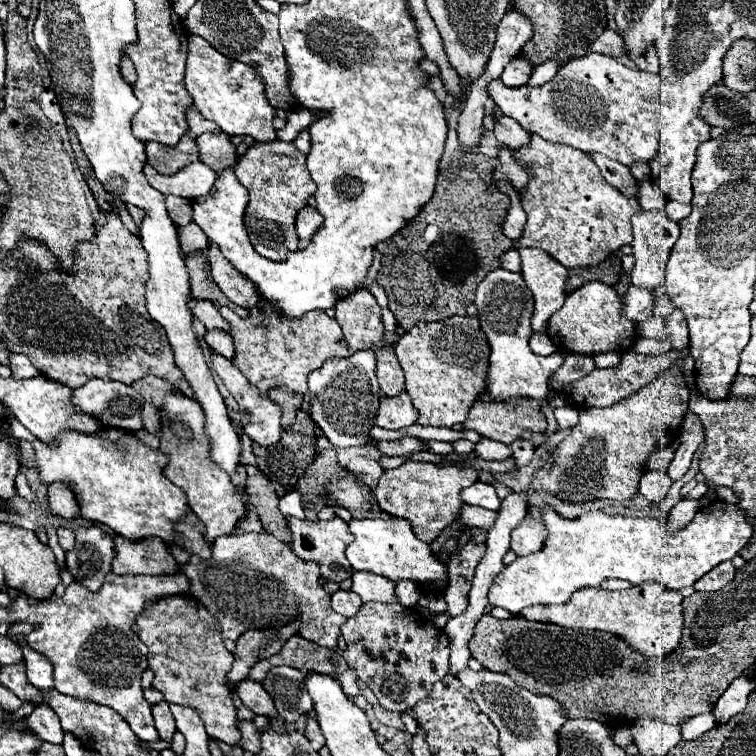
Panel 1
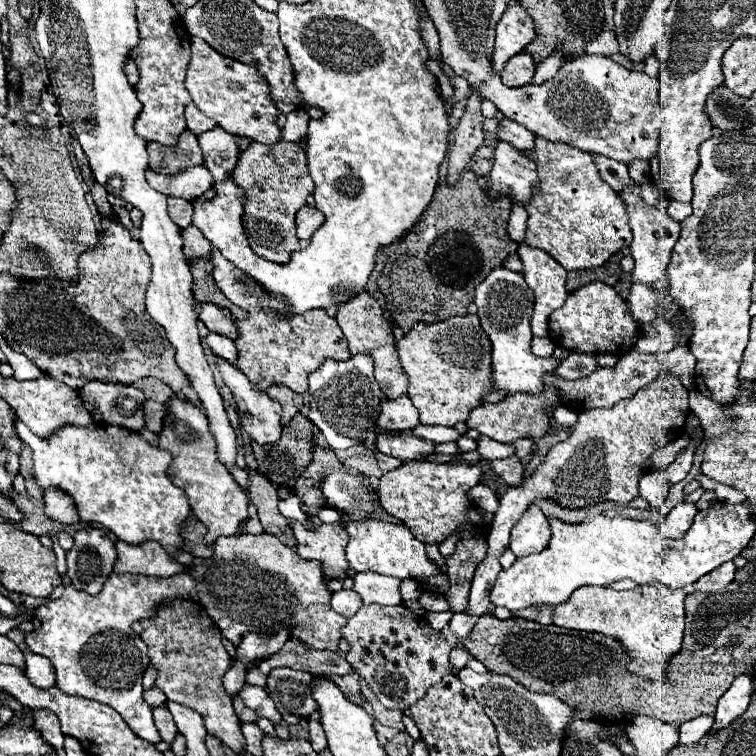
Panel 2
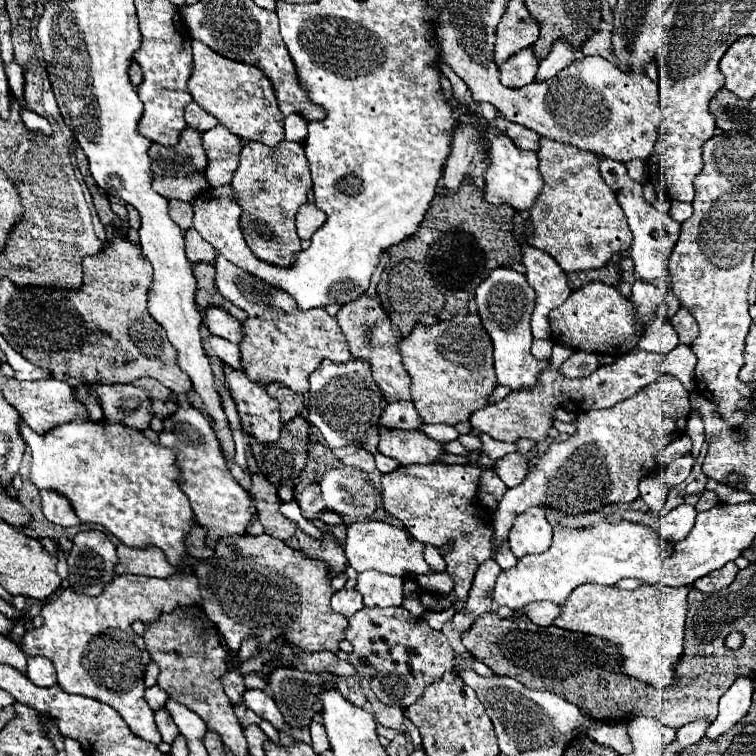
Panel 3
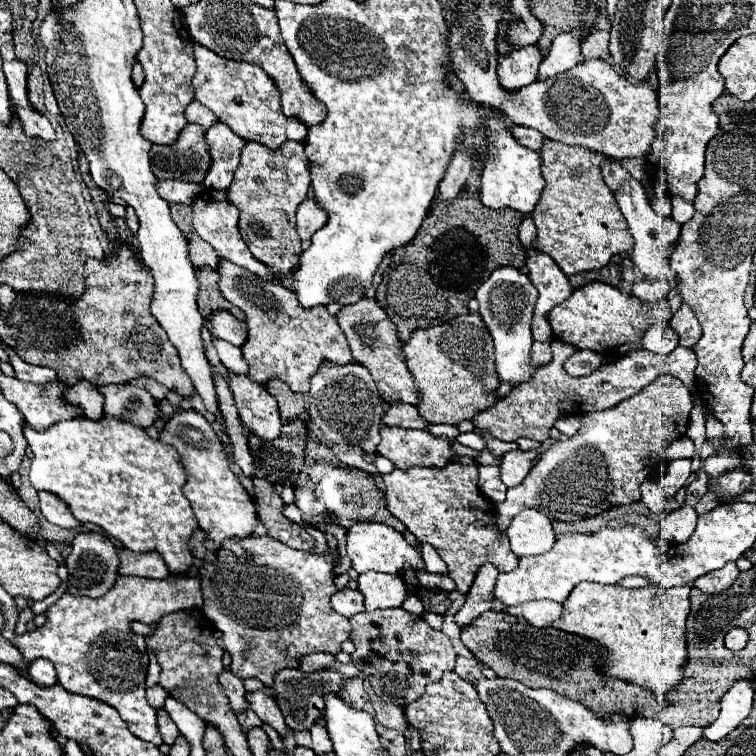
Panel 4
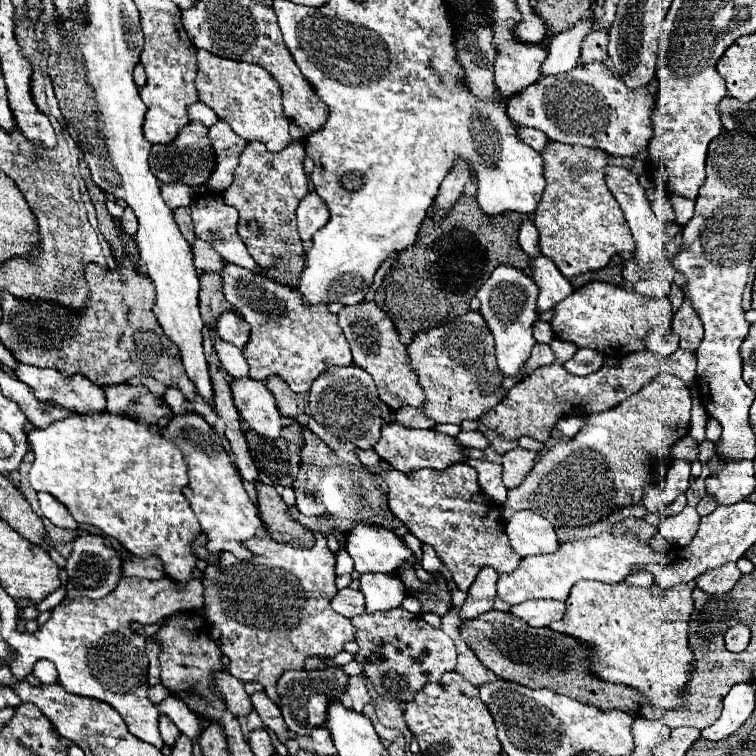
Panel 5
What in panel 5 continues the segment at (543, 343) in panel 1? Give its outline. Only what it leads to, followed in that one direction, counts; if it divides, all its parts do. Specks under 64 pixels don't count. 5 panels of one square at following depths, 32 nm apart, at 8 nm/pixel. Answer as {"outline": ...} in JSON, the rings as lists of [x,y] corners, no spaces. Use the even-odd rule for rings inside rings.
{"outline":[[[536,342],[534,348],[532,348],[532,354],[530,354],[528,362],[526,362],[526,370],[530,374],[532,370],[536,370],[540,366],[546,366],[546,364],[552,364],[552,362],[554,362],[554,352],[550,350],[550,346]]]}

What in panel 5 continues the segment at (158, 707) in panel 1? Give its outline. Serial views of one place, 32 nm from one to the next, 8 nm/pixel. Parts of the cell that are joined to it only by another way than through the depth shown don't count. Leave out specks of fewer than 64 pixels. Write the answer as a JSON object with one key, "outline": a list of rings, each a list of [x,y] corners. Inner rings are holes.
{"outline":[[[160,716],[160,734],[164,738],[164,744],[172,748],[176,738],[180,736],[180,730],[176,728],[176,724],[172,720],[168,720],[168,716]]]}

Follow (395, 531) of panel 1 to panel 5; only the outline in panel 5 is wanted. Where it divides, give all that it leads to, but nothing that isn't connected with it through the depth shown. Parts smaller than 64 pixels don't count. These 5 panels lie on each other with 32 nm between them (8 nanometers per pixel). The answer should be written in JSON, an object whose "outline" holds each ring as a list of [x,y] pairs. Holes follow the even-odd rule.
{"outline":[[[356,524],[346,536],[346,550],[354,560],[354,570],[394,574],[402,564],[418,564],[414,552],[392,530],[378,524]]]}

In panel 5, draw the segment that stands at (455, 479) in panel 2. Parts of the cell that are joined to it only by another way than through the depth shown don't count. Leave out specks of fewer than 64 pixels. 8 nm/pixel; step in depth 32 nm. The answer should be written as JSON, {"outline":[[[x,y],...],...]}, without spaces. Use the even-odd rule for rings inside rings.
{"outline":[[[452,464],[444,472],[432,472],[432,470],[422,468],[422,470],[404,474],[404,472],[390,470],[388,474],[384,472],[382,478],[388,484],[388,506],[390,506],[392,514],[396,518],[400,518],[420,542],[430,544],[436,550],[440,560],[450,570],[458,590],[468,592],[468,588],[472,586],[474,578],[478,576],[478,572],[484,566],[492,566],[498,574],[512,572],[512,570],[518,568],[520,556],[510,548],[508,536],[504,532],[496,532],[496,534],[488,536],[488,524],[500,524],[500,506],[496,502],[492,502],[482,492],[482,488],[478,486],[476,468],[472,468],[468,464]]]}

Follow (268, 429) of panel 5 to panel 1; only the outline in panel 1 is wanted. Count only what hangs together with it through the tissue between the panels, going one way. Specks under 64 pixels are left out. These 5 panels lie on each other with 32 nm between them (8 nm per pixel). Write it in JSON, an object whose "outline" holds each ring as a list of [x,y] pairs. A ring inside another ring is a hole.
{"outline":[[[212,350],[208,352],[208,356],[210,356],[210,362],[212,362],[214,374],[220,376],[220,380],[224,382],[224,386],[230,390],[230,394],[236,398],[236,402],[238,402],[238,406],[240,406],[240,420],[242,420],[242,430],[244,430],[244,434],[246,434],[252,442],[256,442],[256,444],[260,444],[260,446],[264,446],[264,448],[274,446],[274,444],[280,440],[280,434],[282,434],[280,408],[278,408],[274,402],[270,402],[270,398],[266,398],[266,396],[262,398],[260,392],[246,380],[246,376],[244,376],[228,358],[224,358],[224,356],[220,356],[220,354],[212,352]]]}

